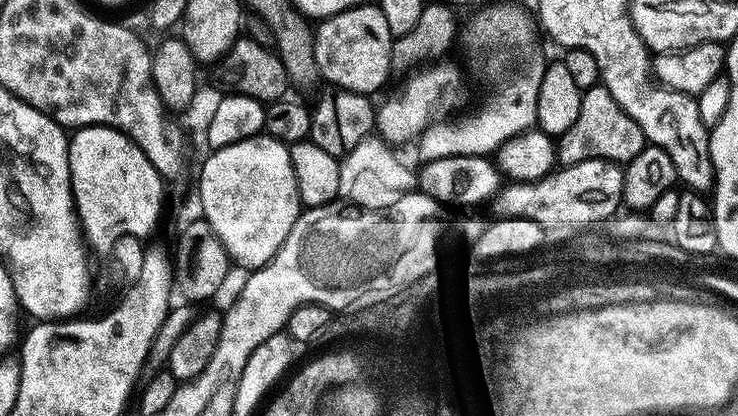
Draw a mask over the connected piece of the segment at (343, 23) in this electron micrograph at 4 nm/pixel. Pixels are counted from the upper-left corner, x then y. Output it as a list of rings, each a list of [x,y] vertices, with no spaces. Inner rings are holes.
[[[362,2],[357,8],[347,8],[333,16],[325,16],[315,25],[314,35],[314,58],[321,77],[325,81],[328,79],[331,87],[373,94],[387,82],[388,75],[393,75],[394,37],[379,3]]]

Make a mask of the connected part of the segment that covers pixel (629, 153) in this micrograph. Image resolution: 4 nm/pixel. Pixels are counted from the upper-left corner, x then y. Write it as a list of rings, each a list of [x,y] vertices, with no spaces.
[[[603,86],[589,88],[582,98],[582,110],[578,110],[578,122],[558,138],[558,156],[565,165],[577,164],[583,160],[614,160],[627,162],[633,160],[646,141],[638,122],[614,102],[610,90]]]

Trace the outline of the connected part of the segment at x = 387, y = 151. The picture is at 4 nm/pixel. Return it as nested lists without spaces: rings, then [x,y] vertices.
[[[368,136],[340,160],[339,188],[343,197],[348,196],[349,203],[355,207],[366,209],[385,209],[398,202],[398,198],[404,194],[415,191],[418,186],[417,173],[413,172],[402,162],[400,162],[395,152],[383,139],[376,136]]]

